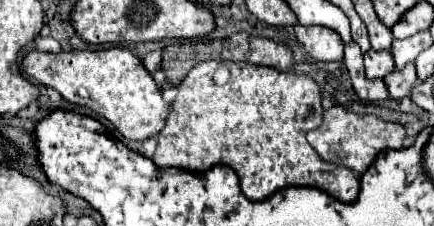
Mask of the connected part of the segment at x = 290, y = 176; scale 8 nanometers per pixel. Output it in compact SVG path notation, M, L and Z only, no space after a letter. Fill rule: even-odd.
M212 61L198 63L176 89L178 97L172 103L164 129L156 137L158 149L152 161L158 167L178 167L204 173L216 165L226 165L236 171L242 193L252 201L264 201L284 187L316 187L344 203L354 203L358 199L360 175L348 167L326 163L306 143L306 133L322 123L320 87L308 75L296 75L292 71L282 73L272 67L250 63Z

